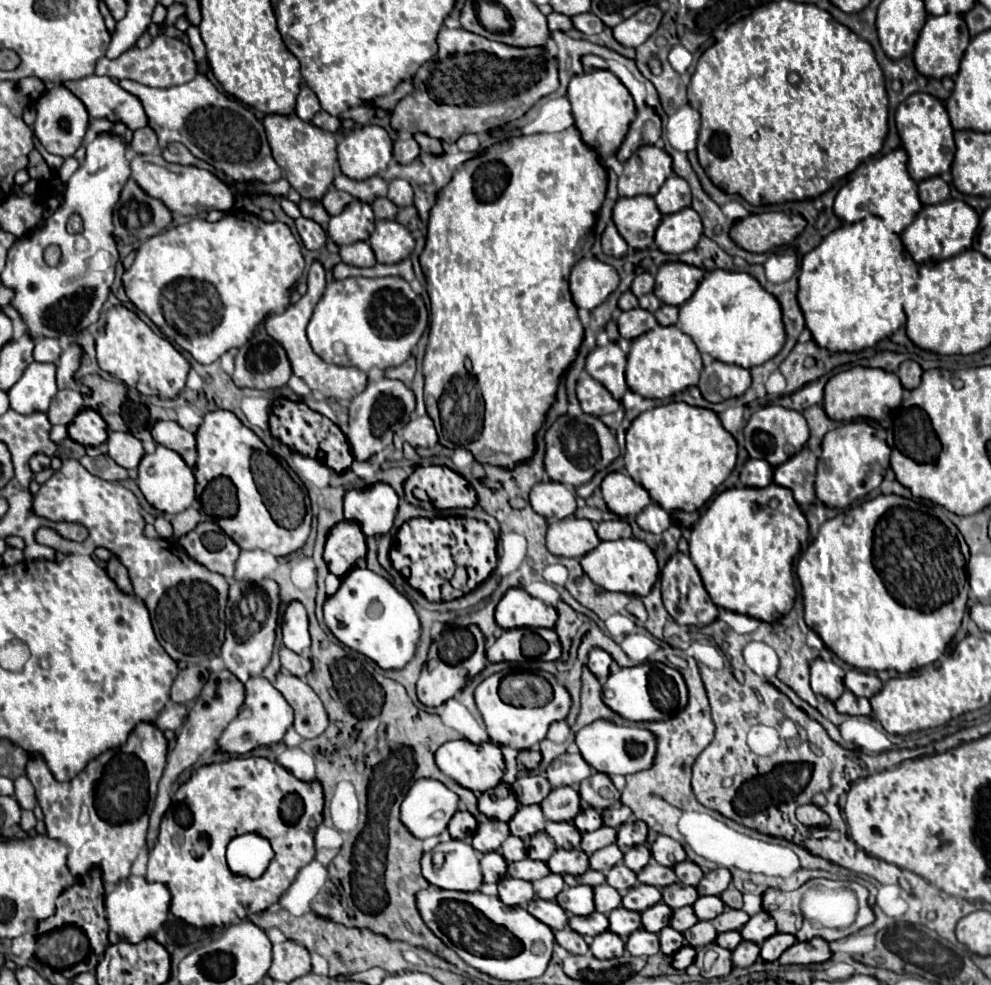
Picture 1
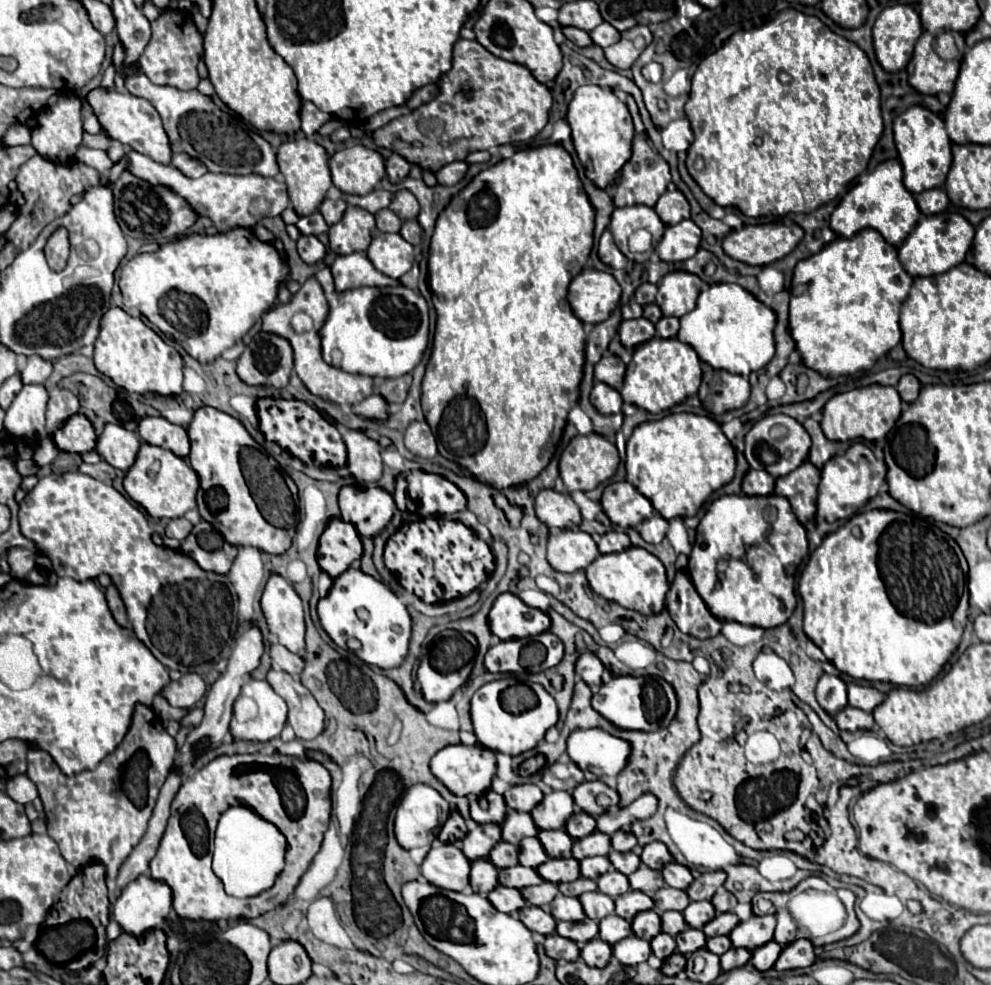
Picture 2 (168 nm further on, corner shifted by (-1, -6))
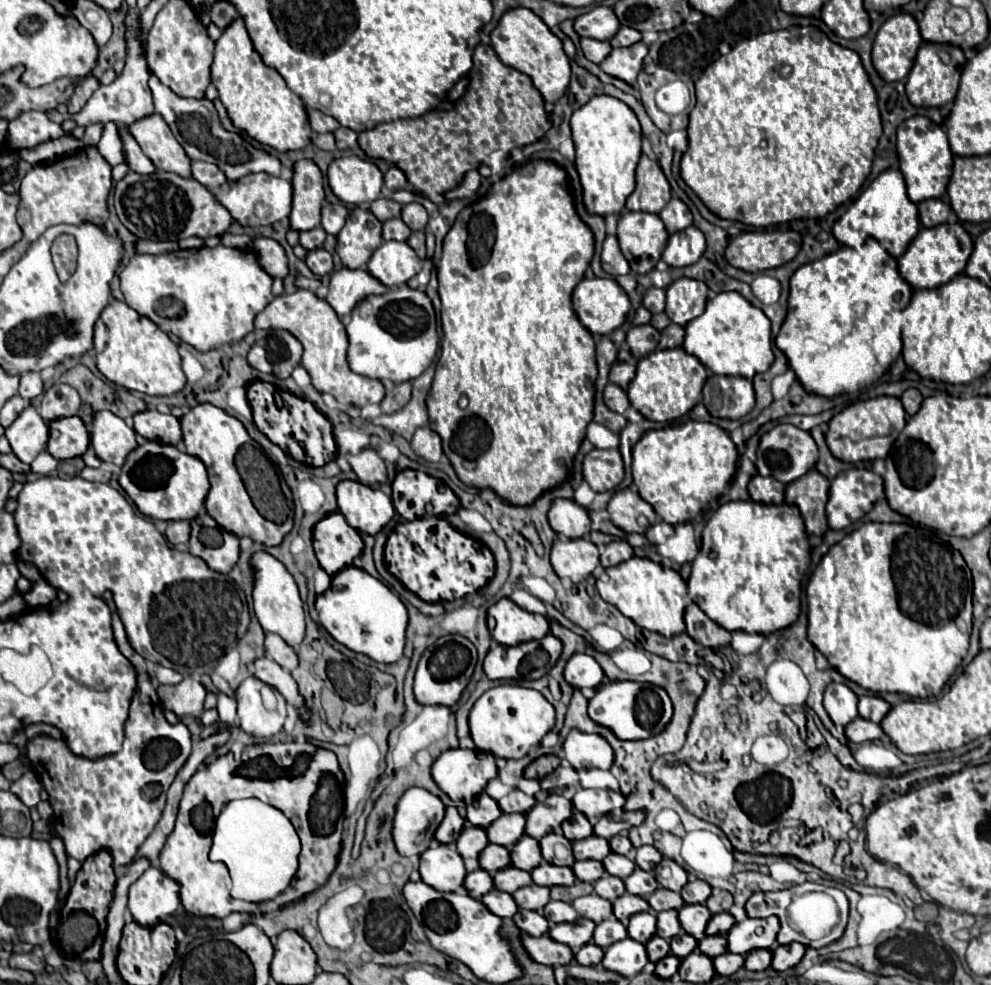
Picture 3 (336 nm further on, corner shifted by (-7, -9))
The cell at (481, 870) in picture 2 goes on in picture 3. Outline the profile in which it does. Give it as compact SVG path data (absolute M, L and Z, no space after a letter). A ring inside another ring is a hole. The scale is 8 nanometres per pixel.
M479 868L479 870L473 870L473 872L467 874L467 878L465 878L465 888L469 890L469 896L481 900L483 894L487 894L489 890L495 888L495 884L493 884L491 874L487 874L487 870Z

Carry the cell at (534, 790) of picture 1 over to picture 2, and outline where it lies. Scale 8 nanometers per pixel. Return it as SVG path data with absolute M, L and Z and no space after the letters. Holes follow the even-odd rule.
M513 785L503 793L503 799L515 811L531 811L543 799L543 793L537 785Z

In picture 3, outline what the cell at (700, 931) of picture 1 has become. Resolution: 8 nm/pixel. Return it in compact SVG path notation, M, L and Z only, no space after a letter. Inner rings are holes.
M679 932L675 938L671 938L671 952L677 956L677 958L687 958L687 954L695 952L699 946L699 942L695 938L691 938L691 934L687 932Z

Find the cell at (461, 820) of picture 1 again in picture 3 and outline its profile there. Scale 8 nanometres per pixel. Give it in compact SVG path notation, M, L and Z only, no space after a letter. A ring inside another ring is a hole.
M451 806L451 808L447 808L445 818L443 818L441 826L437 828L435 838L437 838L441 844L453 844L453 842L457 842L461 830L463 830L463 824L465 824L465 820L463 820L461 814L457 812L457 808Z

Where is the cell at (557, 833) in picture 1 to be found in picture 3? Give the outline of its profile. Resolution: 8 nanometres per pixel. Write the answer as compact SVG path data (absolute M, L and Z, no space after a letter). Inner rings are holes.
M547 834L539 840L539 844L541 844L541 854L543 854L545 862L557 864L557 866L573 866L575 864L573 846L565 836Z

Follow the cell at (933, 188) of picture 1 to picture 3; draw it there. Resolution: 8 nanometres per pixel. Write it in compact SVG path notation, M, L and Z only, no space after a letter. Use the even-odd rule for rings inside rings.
M931 198L931 200L919 202L919 218L925 228L945 224L949 218L949 212L951 212L951 206L941 198Z

